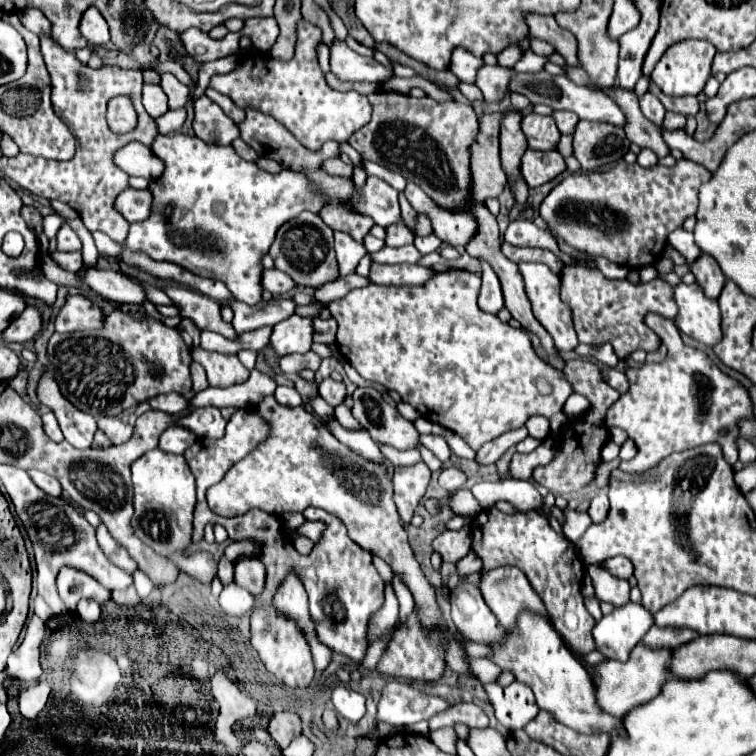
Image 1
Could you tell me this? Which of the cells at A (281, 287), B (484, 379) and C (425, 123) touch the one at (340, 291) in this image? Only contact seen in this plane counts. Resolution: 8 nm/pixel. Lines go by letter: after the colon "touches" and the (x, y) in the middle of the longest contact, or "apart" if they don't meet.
A: apart
B: touches (349, 292)
C: apart

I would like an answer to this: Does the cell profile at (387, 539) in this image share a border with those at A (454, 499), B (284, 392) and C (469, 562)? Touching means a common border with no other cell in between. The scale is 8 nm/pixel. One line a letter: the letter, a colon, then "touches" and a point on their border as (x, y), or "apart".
A: apart
B: touches (285, 405)
C: apart

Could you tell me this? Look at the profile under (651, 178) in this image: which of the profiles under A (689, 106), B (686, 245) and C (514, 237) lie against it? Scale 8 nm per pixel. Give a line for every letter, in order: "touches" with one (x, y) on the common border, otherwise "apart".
A: apart
B: touches (670, 233)
C: touches (551, 234)

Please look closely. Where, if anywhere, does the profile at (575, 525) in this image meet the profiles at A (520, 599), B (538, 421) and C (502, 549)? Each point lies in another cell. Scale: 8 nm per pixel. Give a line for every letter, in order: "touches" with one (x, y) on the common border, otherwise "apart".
A: apart
B: apart
C: touches (568, 539)

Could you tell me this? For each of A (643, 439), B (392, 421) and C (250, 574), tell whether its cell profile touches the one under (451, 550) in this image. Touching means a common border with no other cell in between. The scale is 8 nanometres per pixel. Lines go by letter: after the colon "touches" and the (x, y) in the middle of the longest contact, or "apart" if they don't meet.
A: apart
B: apart
C: apart

